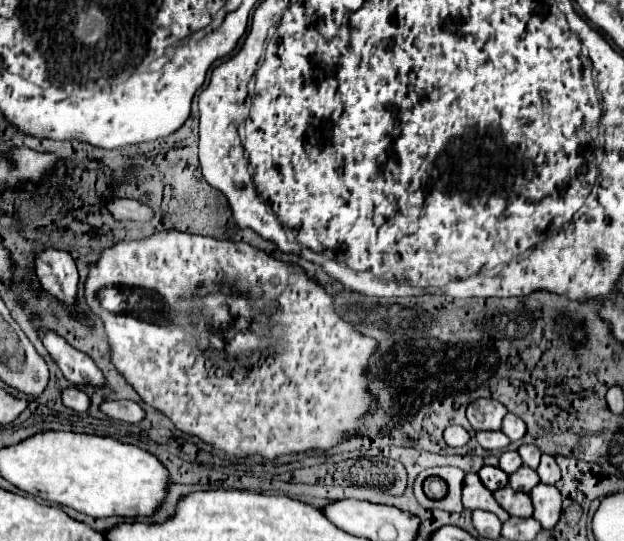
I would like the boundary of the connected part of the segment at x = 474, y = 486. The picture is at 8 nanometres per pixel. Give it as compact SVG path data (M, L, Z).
M466 474L464 488L462 488L462 504L468 510L476 510L476 508L488 510L488 512L496 514L500 518L500 522L506 522L510 518L510 514L494 500L492 492L482 484L478 474Z

